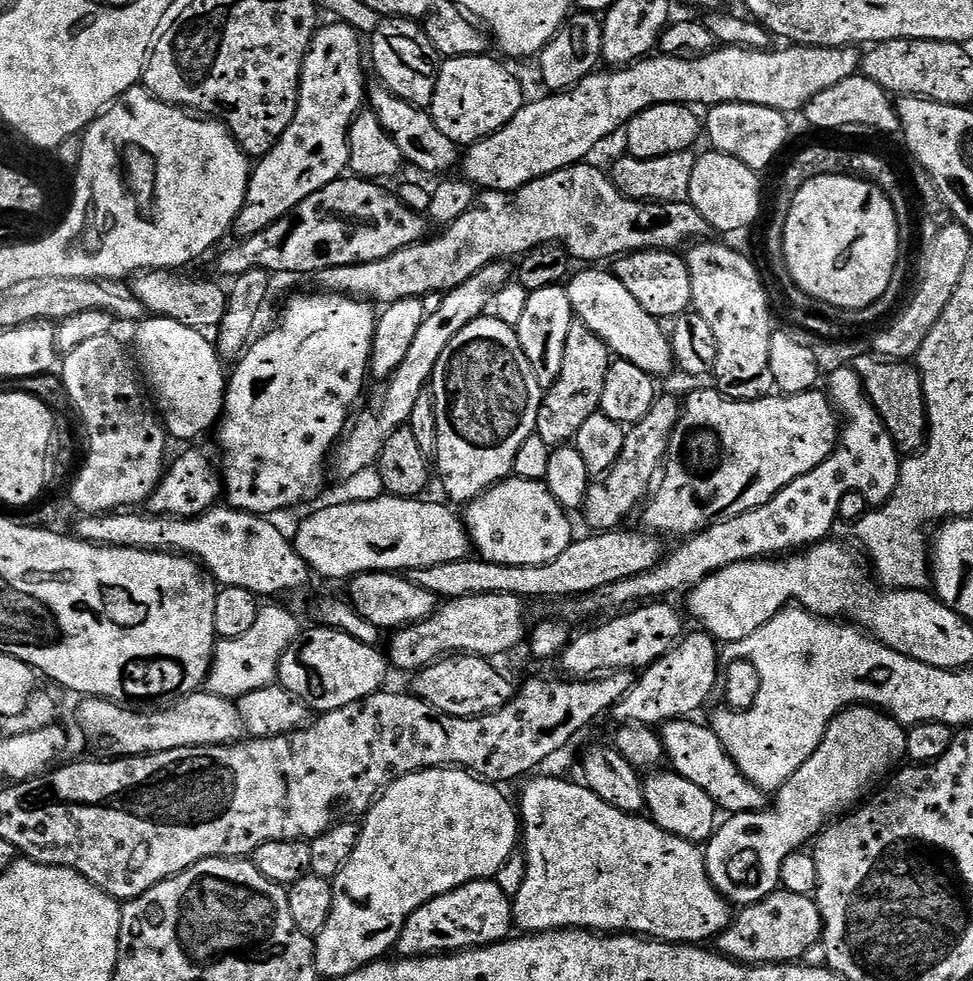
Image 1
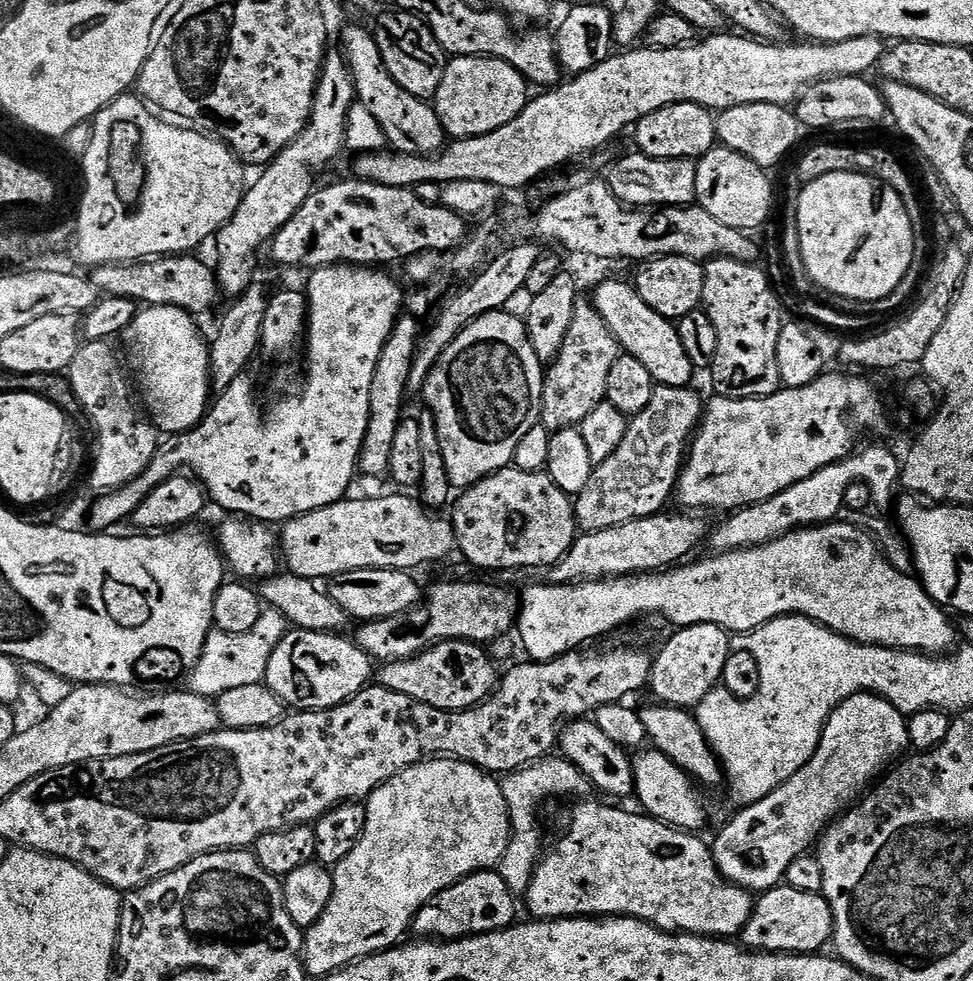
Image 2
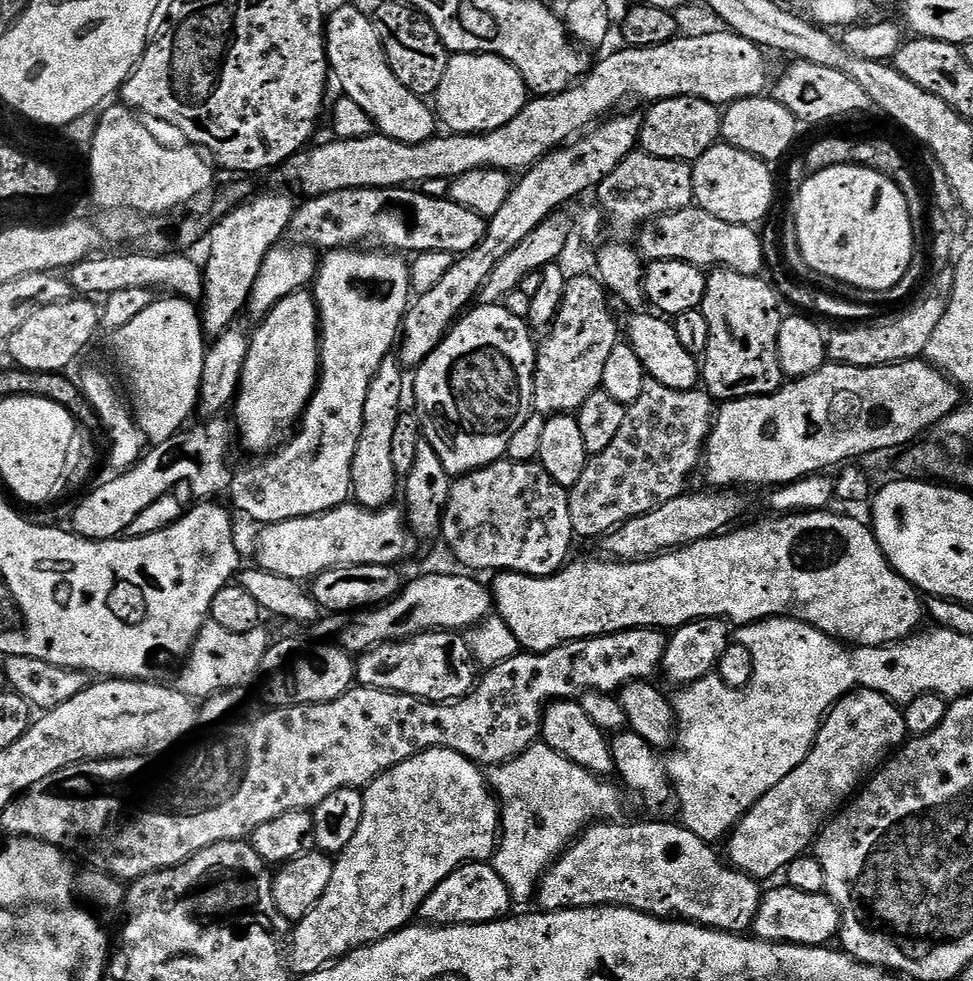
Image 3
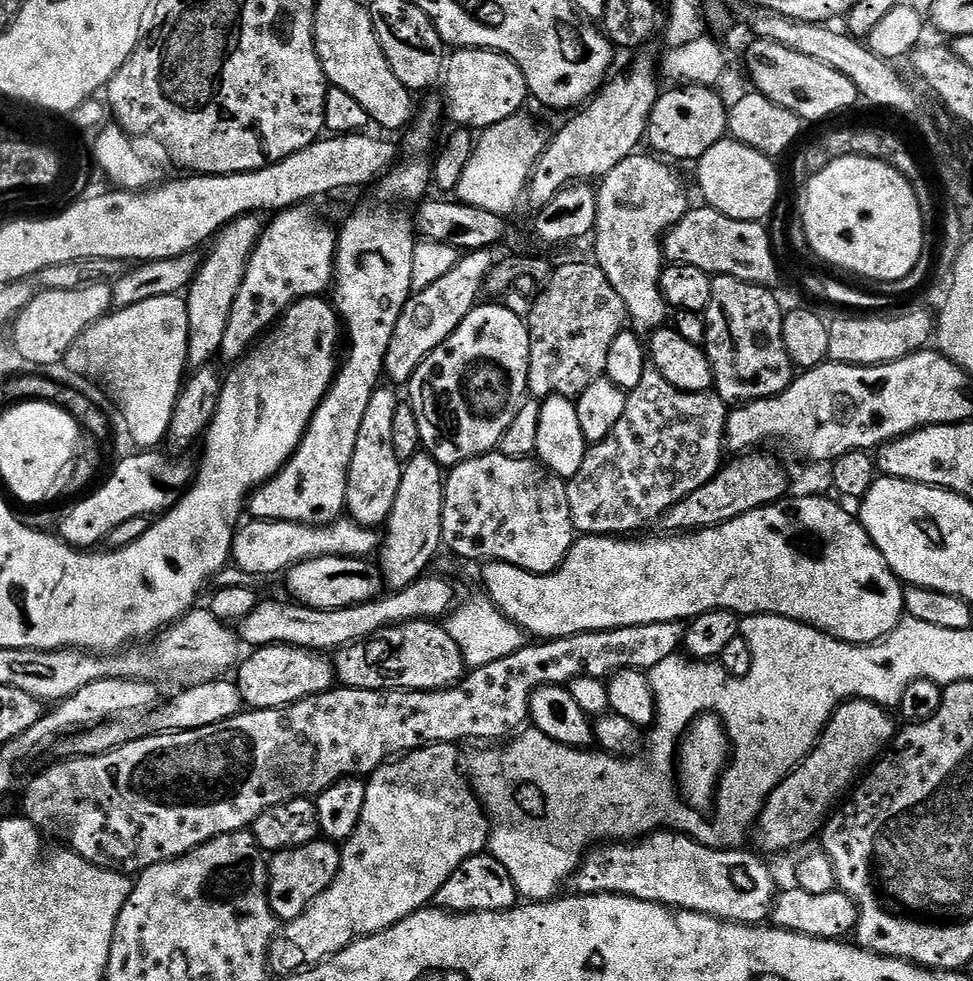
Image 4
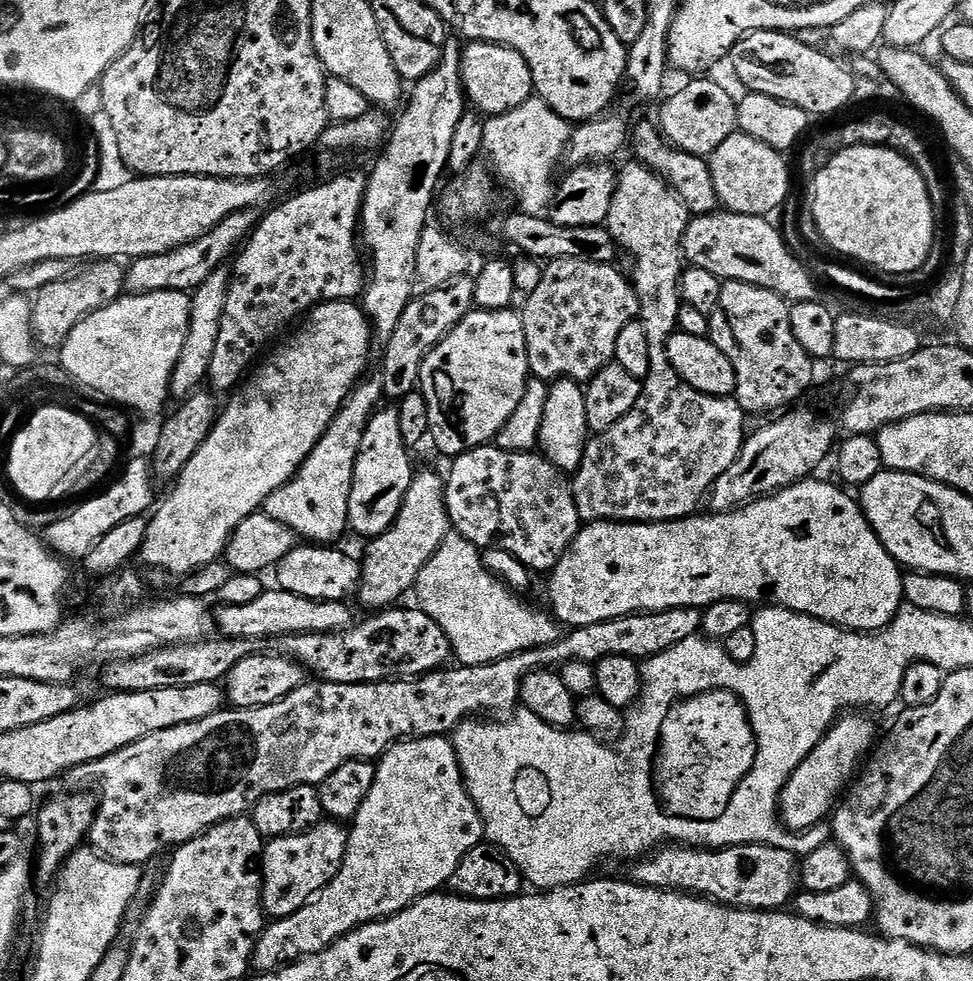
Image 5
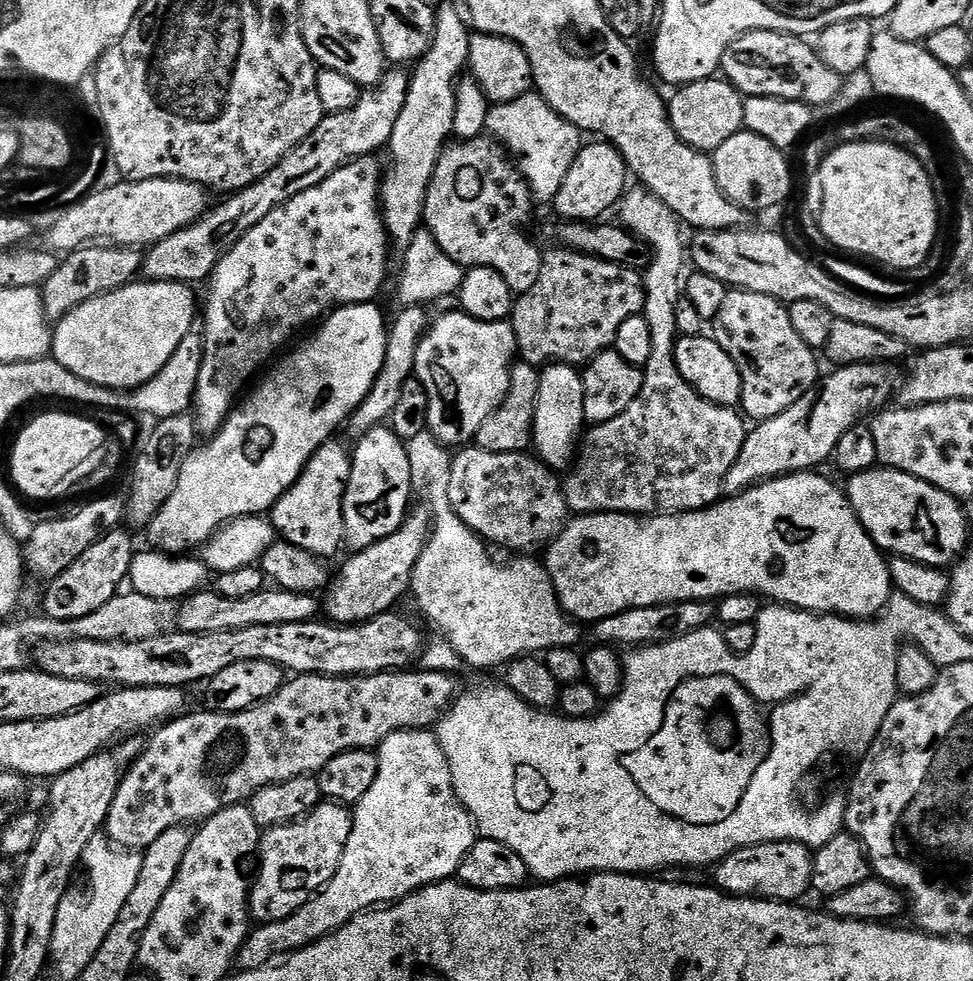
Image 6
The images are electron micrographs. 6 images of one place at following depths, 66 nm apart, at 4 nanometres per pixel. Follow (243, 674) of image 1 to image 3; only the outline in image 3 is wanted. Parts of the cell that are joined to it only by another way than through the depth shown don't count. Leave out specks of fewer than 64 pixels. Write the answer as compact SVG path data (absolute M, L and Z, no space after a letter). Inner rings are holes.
M206 620L196 635L192 651L183 661L184 668L176 681L176 687L187 696L192 693L192 688L196 688L196 692L206 692L209 696L226 688L244 688L247 680L254 679L263 669L264 655L270 647L266 628L261 626L246 634L230 634L213 620Z

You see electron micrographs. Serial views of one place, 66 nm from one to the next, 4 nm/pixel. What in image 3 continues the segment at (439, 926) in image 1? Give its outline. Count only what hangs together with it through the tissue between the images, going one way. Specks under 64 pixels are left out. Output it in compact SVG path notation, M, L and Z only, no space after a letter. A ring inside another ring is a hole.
M477 862L475 864L463 864L450 878L446 878L428 895L422 902L418 913L421 921L443 926L445 924L485 924L491 920L503 920L513 911L514 901L510 890L506 890L506 882L502 882L499 871L491 863Z

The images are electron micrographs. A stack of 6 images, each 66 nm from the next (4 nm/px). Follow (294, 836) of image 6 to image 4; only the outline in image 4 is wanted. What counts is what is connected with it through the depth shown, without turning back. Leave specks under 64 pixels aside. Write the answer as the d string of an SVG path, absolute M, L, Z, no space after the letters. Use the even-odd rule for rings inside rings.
M323 838L306 846L277 852L268 865L268 901L277 921L287 922L298 918L334 882L340 869L341 849L331 840Z

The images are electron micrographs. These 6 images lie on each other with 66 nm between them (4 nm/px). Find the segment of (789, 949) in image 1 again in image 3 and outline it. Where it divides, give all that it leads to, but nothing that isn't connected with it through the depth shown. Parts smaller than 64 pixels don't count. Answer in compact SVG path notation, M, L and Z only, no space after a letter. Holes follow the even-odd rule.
M781 886L763 893L756 920L751 926L757 940L771 940L774 944L801 944L818 948L828 946L839 937L840 907L824 892L803 892Z

